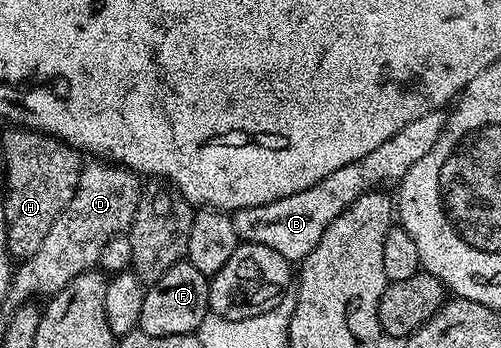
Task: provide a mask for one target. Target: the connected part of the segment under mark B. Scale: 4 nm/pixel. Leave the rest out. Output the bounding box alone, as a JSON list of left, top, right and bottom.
[231,110,446,261]

